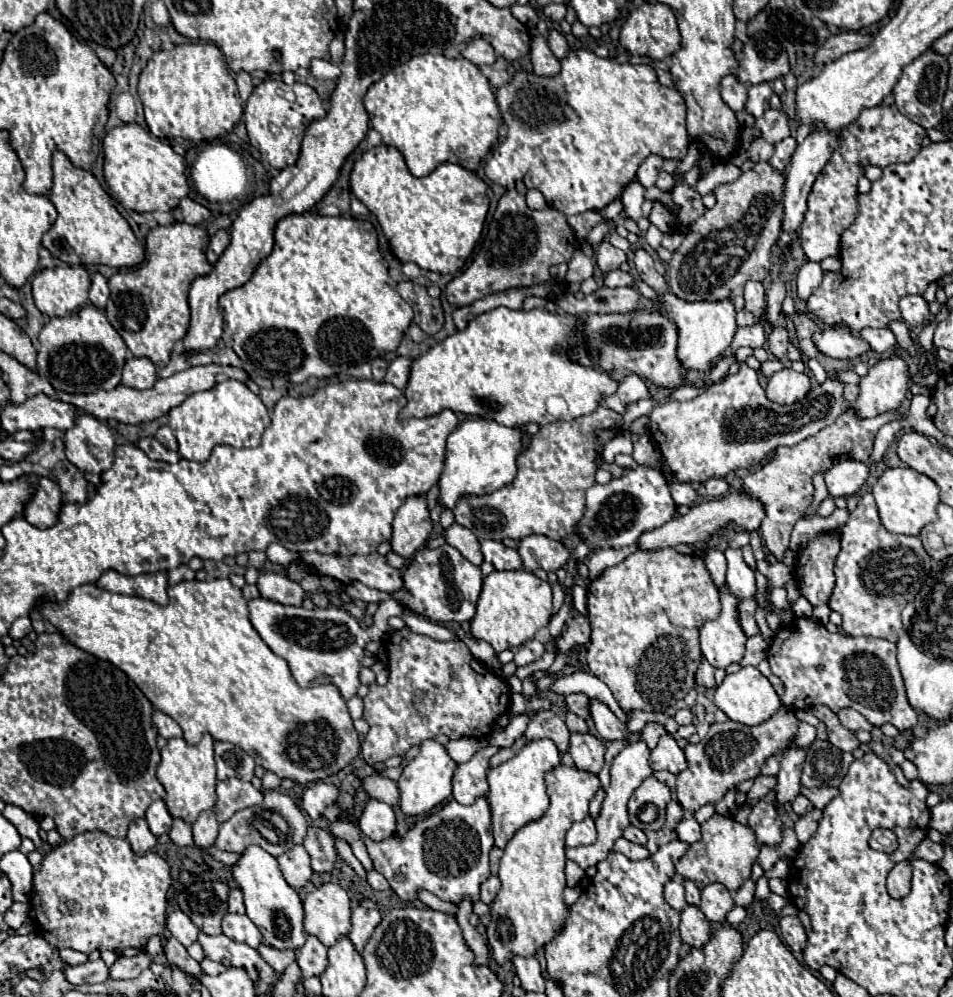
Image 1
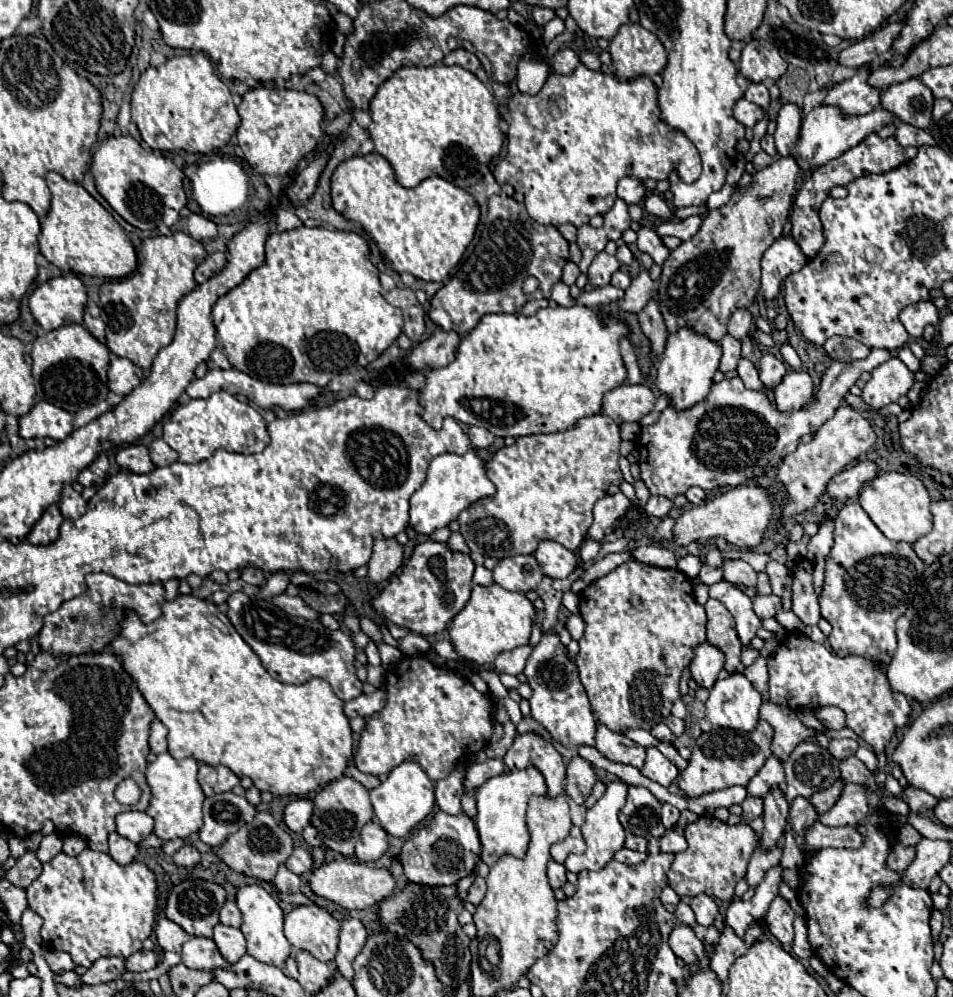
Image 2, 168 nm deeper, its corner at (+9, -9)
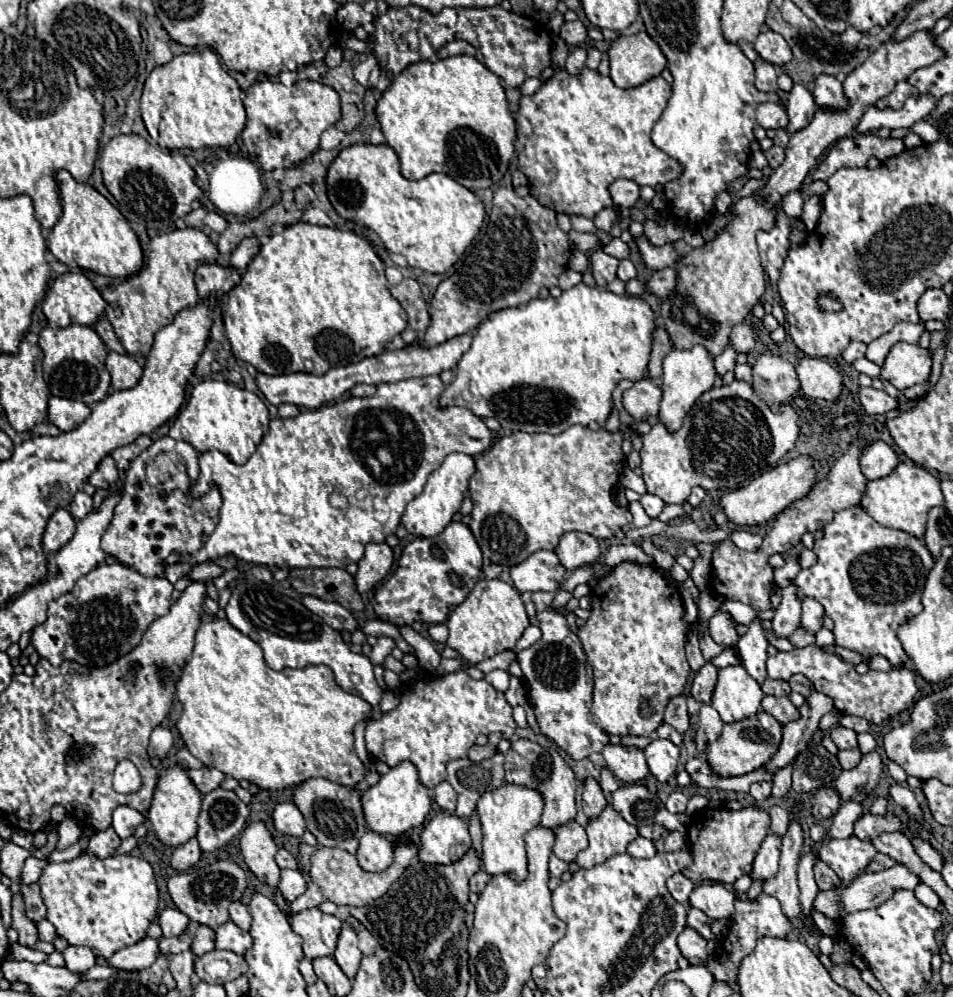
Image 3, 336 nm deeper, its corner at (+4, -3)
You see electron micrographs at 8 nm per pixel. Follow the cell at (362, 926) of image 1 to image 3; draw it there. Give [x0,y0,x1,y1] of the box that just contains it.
[333,924,361,980]

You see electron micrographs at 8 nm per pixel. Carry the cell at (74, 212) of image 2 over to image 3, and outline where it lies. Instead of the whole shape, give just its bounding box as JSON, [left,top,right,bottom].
[49,170,143,278]

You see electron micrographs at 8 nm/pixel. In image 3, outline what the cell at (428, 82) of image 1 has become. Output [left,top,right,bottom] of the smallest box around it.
[375,56,517,192]

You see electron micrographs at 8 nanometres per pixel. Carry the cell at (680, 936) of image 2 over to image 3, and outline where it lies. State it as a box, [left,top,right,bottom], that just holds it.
[677,928,709,964]

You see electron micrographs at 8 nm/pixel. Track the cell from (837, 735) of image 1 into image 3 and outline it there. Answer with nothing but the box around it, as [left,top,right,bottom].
[831,726,857,750]

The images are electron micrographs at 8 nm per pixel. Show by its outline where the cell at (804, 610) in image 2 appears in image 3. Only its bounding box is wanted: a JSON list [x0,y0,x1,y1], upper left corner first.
[801,598,823,634]

